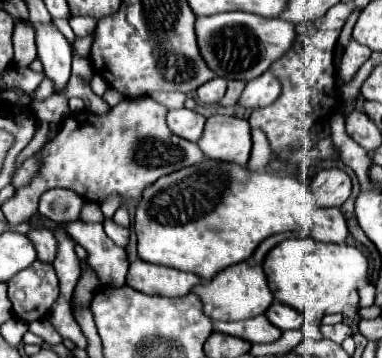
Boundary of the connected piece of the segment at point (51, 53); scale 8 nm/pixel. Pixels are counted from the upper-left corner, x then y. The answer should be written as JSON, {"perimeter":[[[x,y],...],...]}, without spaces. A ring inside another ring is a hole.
{"perimeter":[[[53,21],[33,23],[33,29],[37,41],[37,55],[45,67],[45,75],[53,79],[57,91],[61,91],[71,77],[71,43]]]}

